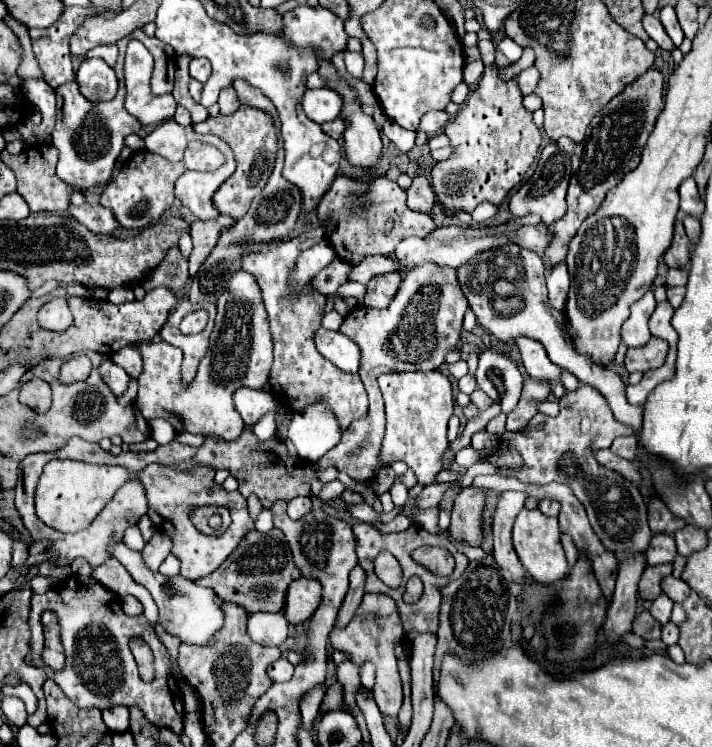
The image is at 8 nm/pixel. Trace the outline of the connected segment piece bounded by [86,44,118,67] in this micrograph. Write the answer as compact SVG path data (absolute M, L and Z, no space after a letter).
M115 44L100 45L100 47L94 47L92 51L88 51L86 57L100 57L100 59L104 59L110 67L114 67L114 63L116 63L118 58L118 48Z

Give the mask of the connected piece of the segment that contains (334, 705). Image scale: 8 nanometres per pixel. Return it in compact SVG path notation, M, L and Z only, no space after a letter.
M334 683L334 685L328 687L326 699L320 705L320 711L322 713L326 713L330 709L346 709L346 703L344 703L344 687L340 683Z

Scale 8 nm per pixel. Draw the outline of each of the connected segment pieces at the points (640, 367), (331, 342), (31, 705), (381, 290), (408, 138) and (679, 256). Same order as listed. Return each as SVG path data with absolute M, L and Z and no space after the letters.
M652 337L644 347L636 347L636 349L628 349L626 351L626 369L632 371L650 371L650 369L658 369L664 365L666 361L666 353L668 353L668 343L664 339Z
M320 327L314 335L314 343L316 343L316 349L336 367L340 367L346 373L356 373L360 365L360 349L344 333L328 331Z
M26 683L16 685L16 687L4 687L4 689L2 689L2 695L14 695L14 697L20 697L20 699L26 703L26 711L28 711L28 713L34 713L34 711L36 711L38 699L36 699L34 691L32 691Z
M398 271L376 275L376 279L370 279L368 285L366 285L364 305L368 305L368 307L388 307L392 297L396 295L400 281L402 279L400 279Z
M386 119L384 127L382 127L382 133L404 153L408 153L412 147L414 147L414 139L416 139L416 131L408 131L408 129L402 129L398 123Z
M680 221L674 223L674 239L670 249L664 253L664 263L670 269L686 269L690 261L690 241L684 233L684 225Z

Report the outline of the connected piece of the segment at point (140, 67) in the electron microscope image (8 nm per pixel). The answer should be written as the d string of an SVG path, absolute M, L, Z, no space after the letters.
M130 41L124 61L125 108L142 125L158 125L174 117L176 101L172 95L152 95L150 80L153 56L140 41Z

